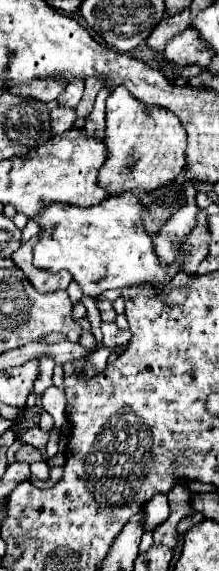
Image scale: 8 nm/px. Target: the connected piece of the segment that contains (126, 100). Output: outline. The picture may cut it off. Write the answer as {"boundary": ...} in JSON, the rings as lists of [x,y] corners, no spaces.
{"boundary":[[[117,87],[105,101],[107,105],[107,161],[99,171],[99,183],[111,191],[111,195],[121,195],[131,189],[153,191],[167,181],[175,179],[185,167],[185,147],[187,133],[183,123],[167,109],[147,107],[127,89]]]}

